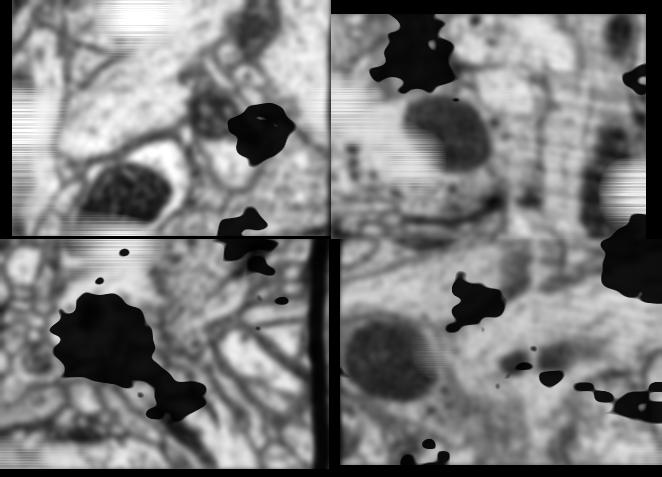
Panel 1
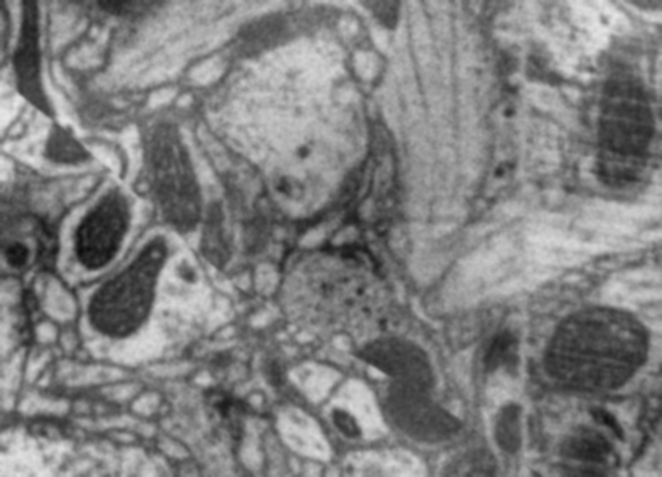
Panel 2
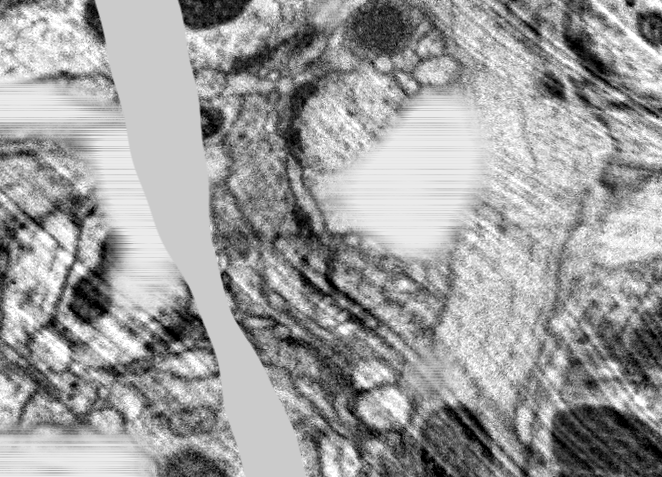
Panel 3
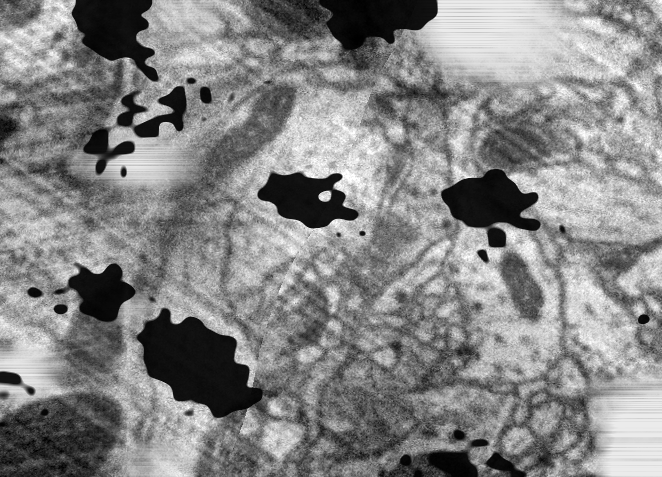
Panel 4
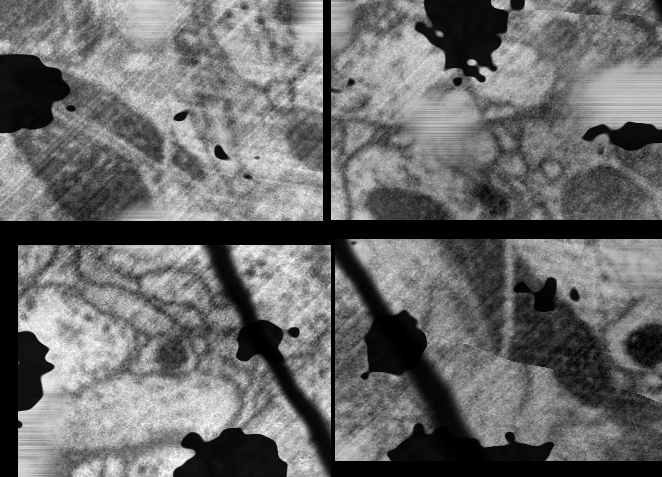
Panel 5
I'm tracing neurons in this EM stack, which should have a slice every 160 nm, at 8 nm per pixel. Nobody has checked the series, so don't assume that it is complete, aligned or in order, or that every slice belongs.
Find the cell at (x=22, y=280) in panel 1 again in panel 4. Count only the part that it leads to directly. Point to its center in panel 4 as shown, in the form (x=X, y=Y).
(x=565, y=379)

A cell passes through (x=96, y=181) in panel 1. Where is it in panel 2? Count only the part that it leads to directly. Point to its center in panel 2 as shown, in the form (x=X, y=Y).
(x=92, y=237)

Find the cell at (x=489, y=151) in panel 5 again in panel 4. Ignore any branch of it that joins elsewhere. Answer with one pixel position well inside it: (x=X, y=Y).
(x=545, y=419)

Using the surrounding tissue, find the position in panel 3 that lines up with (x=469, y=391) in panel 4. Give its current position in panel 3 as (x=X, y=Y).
(x=162, y=378)

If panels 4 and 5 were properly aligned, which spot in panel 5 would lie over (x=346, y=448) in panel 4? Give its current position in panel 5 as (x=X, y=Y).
(x=357, y=402)

